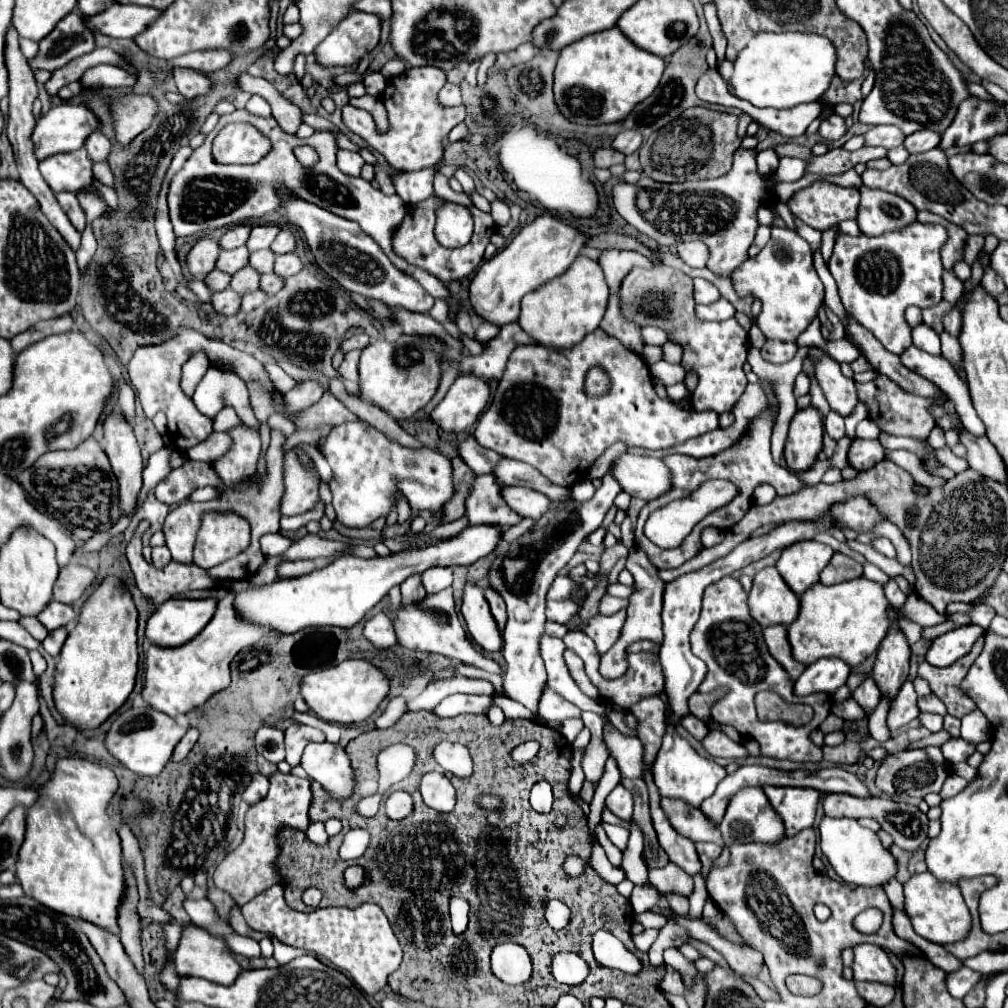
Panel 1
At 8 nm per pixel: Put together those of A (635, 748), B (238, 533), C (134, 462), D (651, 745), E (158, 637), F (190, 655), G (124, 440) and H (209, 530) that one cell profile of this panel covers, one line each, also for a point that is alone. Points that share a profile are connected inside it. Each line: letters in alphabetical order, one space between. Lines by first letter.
A
B H
C G
D
E
F

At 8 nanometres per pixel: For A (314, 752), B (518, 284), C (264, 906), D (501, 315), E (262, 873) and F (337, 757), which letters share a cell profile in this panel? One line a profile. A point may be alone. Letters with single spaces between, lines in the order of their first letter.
A F
B D
C
E

